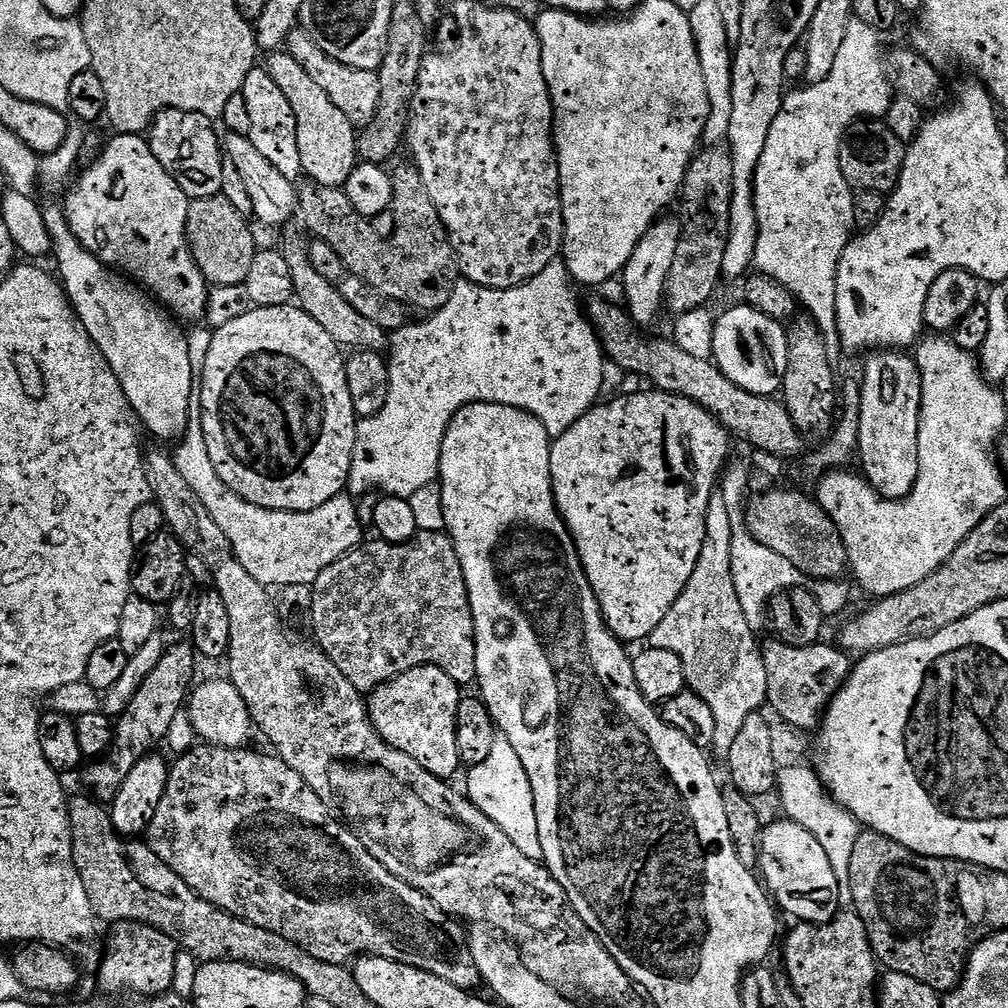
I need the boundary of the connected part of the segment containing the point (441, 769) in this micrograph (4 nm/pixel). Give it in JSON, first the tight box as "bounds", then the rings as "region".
{"bounds":[367,665,462,781],"region":[[[434,665],[418,666],[398,674],[390,682],[378,686],[367,697],[368,721],[377,734],[392,748],[410,754],[422,770],[430,770],[440,780],[451,781],[462,765],[458,758],[456,719],[462,699],[461,685]]]}

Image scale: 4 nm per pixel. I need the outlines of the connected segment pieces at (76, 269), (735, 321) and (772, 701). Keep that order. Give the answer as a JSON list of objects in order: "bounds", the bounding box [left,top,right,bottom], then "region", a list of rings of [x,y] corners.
[{"bounds":[58,244,194,441],"region":[[[69,244],[64,256],[68,265],[58,279],[81,326],[98,346],[102,358],[106,358],[110,370],[114,370],[114,378],[118,378],[135,419],[158,439],[179,441],[188,431],[188,411],[194,398],[192,355],[186,332],[145,289],[134,286],[129,277],[109,268],[79,244]]]},{"bounds":[713,304,788,397],"region":[[[741,304],[717,317],[714,332],[713,361],[735,385],[742,386],[742,390],[750,394],[770,397],[775,397],[783,389],[788,334],[781,321],[771,320],[766,314]]]},{"bounds":[762,638,853,730],"region":[[[775,638],[769,640],[769,644],[765,643],[762,648],[768,687],[767,707],[772,707],[783,723],[805,730],[819,729],[829,704],[852,673],[853,657],[835,643],[817,642],[805,648],[795,648]]]}]

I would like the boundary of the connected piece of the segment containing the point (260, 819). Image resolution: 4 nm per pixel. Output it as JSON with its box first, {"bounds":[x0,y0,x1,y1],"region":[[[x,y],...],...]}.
{"bounds":[146,746,482,990],"region":[[[199,746],[200,748],[192,748],[177,764],[173,763],[168,770],[168,781],[166,782],[166,794],[162,798],[162,802],[158,802],[158,811],[154,814],[154,822],[150,822],[146,833],[146,843],[150,850],[154,850],[154,854],[158,854],[158,858],[162,858],[162,862],[166,862],[166,866],[170,866],[170,870],[174,870],[174,874],[178,874],[178,878],[182,878],[182,882],[186,882],[186,886],[190,886],[190,890],[194,890],[206,902],[210,902],[214,906],[218,906],[224,912],[229,912],[232,916],[236,916],[239,920],[248,920],[254,926],[262,926],[262,930],[274,930],[274,934],[282,934],[282,938],[290,938],[290,942],[294,942],[298,946],[302,946],[302,950],[306,950],[310,954],[314,954],[314,958],[318,958],[322,962],[330,962],[331,964],[347,965],[349,962],[355,961],[361,956],[377,956],[378,958],[390,958],[394,962],[402,962],[406,966],[414,966],[418,970],[426,970],[426,974],[434,974],[434,978],[442,978],[442,982],[450,982],[459,988],[476,990],[481,987],[482,981],[478,966],[474,966],[472,955],[470,954],[470,946],[466,939],[465,933],[460,930],[455,919],[448,915],[438,907],[430,898],[426,898],[426,894],[422,894],[414,886],[410,886],[406,882],[399,880],[394,874],[390,874],[386,870],[386,866],[382,866],[382,862],[378,862],[378,858],[374,858],[362,846],[362,842],[358,842],[358,838],[344,827],[341,821],[337,820],[328,807],[322,802],[322,798],[318,798],[318,794],[314,794],[314,790],[310,790],[308,783],[302,778],[302,774],[298,774],[298,770],[290,770],[290,766],[286,766],[286,762],[282,762],[279,756],[269,754],[263,756],[260,752],[248,752],[247,747],[243,748],[214,748],[211,746]]]}

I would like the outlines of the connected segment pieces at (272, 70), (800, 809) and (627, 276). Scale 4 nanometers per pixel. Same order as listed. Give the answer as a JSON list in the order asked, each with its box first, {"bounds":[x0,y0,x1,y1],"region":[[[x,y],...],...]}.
[{"bounds":[266,50,358,189],"region":[[[286,50],[273,52],[267,57],[266,67],[275,85],[286,94],[286,102],[290,102],[290,110],[294,110],[294,122],[298,126],[298,154],[302,158],[302,170],[307,179],[312,179],[313,185],[343,189],[350,174],[358,163],[358,129],[356,125],[330,102],[313,80],[310,74]]]},{"bounds":[776,765,862,910],"region":[[[809,765],[781,767],[776,777],[776,792],[778,797],[780,796],[781,806],[784,807],[785,817],[808,830],[821,843],[822,850],[825,851],[830,860],[830,866],[834,869],[835,877],[838,878],[839,906],[842,910],[849,909],[853,902],[853,891],[850,890],[850,859],[862,831],[860,825],[825,791],[820,777]]]},{"bounds":[622,218,682,330],"region":[[[661,218],[650,225],[642,242],[638,242],[634,254],[630,254],[630,262],[622,273],[625,300],[623,303],[626,305],[626,311],[632,317],[632,321],[644,330],[648,330],[648,327],[659,318],[660,311],[663,313],[666,308],[670,266],[674,266],[674,254],[678,250],[682,227],[679,219],[668,219]]]}]

